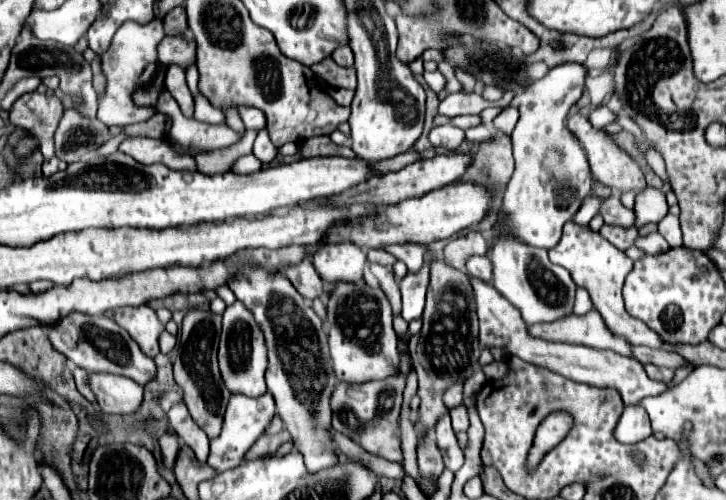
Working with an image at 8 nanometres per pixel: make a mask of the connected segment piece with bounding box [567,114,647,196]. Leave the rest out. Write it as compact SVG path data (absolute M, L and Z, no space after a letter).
M573 114L573 116L569 116L569 118L567 118L567 128L571 130L571 134L579 140L581 148L585 150L585 156L587 156L589 166L591 166L593 180L595 180L597 184L611 188L613 194L617 194L617 196L623 194L623 192L635 192L635 194L639 194L641 190L647 188L645 176L643 176L641 168L639 168L623 150L619 150L603 130L595 130L595 128L589 124L587 116L583 116L583 114Z

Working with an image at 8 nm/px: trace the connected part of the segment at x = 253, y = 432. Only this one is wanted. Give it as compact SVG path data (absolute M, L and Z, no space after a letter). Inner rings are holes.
M269 392L265 396L255 398L255 400L251 400L249 396L235 396L233 394L231 400L229 400L229 404L227 404L227 412L225 412L225 420L223 420L221 434L211 440L211 452L209 452L207 464L217 474L239 466L243 462L247 450L253 446L253 442L259 436L265 434L265 430L271 424L273 416L275 416L275 402L273 402L273 396Z

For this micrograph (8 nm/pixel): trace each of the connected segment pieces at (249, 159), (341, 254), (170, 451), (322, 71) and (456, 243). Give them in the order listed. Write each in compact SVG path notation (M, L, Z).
M249 154L249 156L241 156L239 160L235 160L231 170L235 170L237 174L253 174L253 172L257 172L261 168L263 168L263 164L253 154Z
M325 242L313 256L315 270L323 280L331 284L335 280L347 280L347 282L363 280L365 262L367 262L365 252L353 242L339 242L339 244Z
M163 436L163 440L159 440L159 446L161 446L161 454L163 454L163 466L167 470L171 470L177 460L179 440L175 440L175 436Z
M325 58L323 62L315 64L311 70L313 70L319 78L323 78L331 88L349 88L349 90L355 90L355 86L357 86L355 68L337 66L331 58Z
M469 232L469 234L451 240L451 242L445 246L445 252L443 252L443 254L445 254L445 262L447 262L451 268L465 272L467 256L473 256L473 254L485 256L487 252L487 240L485 240L479 232Z

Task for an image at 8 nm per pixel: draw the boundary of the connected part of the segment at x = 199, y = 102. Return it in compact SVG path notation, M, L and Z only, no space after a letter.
M197 92L193 98L195 98L195 114L193 114L195 120L209 122L209 124L223 124L223 122L225 122L223 112L221 112L219 108L215 108L215 106L203 96L203 92Z

